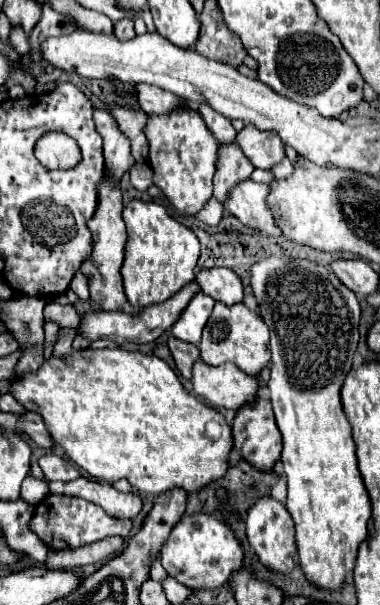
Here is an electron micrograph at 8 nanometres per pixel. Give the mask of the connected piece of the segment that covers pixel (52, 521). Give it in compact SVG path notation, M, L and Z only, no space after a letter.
M48 494L34 510L34 516L30 520L30 530L50 548L50 550L74 550L98 540L104 540L108 536L120 536L126 538L130 534L132 520L116 520L108 516L100 506L78 498L78 496L60 496L60 494Z

